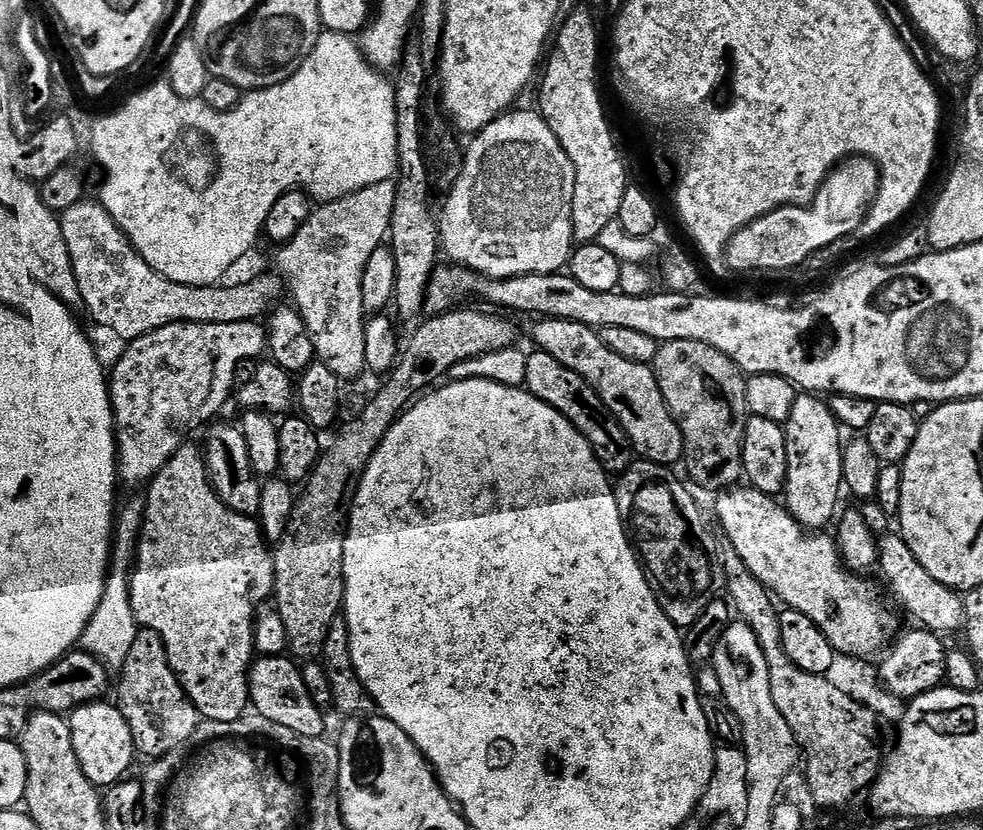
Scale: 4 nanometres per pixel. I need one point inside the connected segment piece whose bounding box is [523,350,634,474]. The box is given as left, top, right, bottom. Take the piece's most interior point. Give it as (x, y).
(546, 378)

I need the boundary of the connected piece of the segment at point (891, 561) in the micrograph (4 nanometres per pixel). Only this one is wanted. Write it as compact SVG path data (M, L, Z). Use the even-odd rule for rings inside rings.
M899 534L893 536L881 535L878 540L880 549L880 562L878 572L884 575L883 583L892 587L891 599L901 604L914 619L917 620L921 629L945 634L944 632L956 632L965 627L964 619L964 596L955 588L942 586L938 578L934 578L927 572L926 566L914 558L914 550L905 542Z

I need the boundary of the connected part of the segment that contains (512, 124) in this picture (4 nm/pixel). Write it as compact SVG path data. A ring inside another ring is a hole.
M512 110L487 124L463 153L457 180L448 192L444 213L439 213L443 255L457 265L471 268L494 280L530 274L556 274L569 263L574 251L571 206L574 202L575 170L570 158L537 111Z

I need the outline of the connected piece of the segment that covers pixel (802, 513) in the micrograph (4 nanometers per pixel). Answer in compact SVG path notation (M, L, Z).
M816 394L797 395L794 402L794 410L790 414L787 424L783 425L786 442L786 454L783 459L786 461L788 470L788 480L784 484L782 493L783 503L786 505L788 513L805 530L824 530L828 523L837 515L836 503L840 500L844 475L842 474L842 458L844 449L842 439L840 440L841 425L838 423L835 414L829 408L829 405Z

